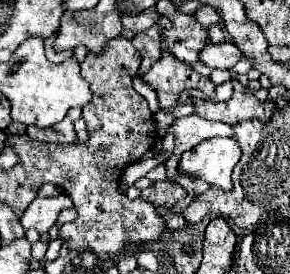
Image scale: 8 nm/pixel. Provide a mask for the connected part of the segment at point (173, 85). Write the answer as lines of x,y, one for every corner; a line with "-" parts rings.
164,53
160,61
152,65
152,69
142,77
154,91
180,95
184,89
198,89
206,97
214,97
214,83
198,73
194,73
188,65
178,61
172,53

